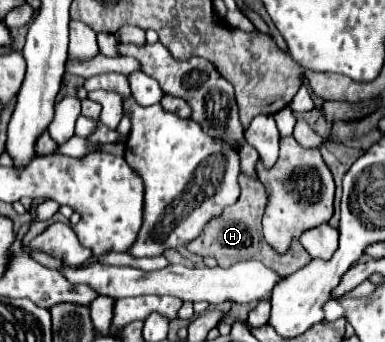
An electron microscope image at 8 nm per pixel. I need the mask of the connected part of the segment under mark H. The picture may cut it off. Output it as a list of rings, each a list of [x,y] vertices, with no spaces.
[[[240,172],[240,190],[242,192],[240,192],[238,202],[228,206],[220,216],[212,218],[204,226],[204,232],[200,232],[200,236],[196,240],[186,244],[186,250],[192,254],[198,254],[202,258],[206,258],[206,256],[216,258],[218,266],[222,266],[222,268],[230,268],[232,264],[242,262],[242,260],[260,260],[264,266],[276,270],[282,276],[290,276],[296,270],[304,268],[312,258],[308,256],[308,252],[302,248],[300,242],[294,242],[288,254],[278,256],[264,240],[260,222],[262,222],[262,214],[264,214],[264,208],[268,202],[268,194],[266,194],[266,188],[260,184],[260,180],[244,176],[244,172]]]

